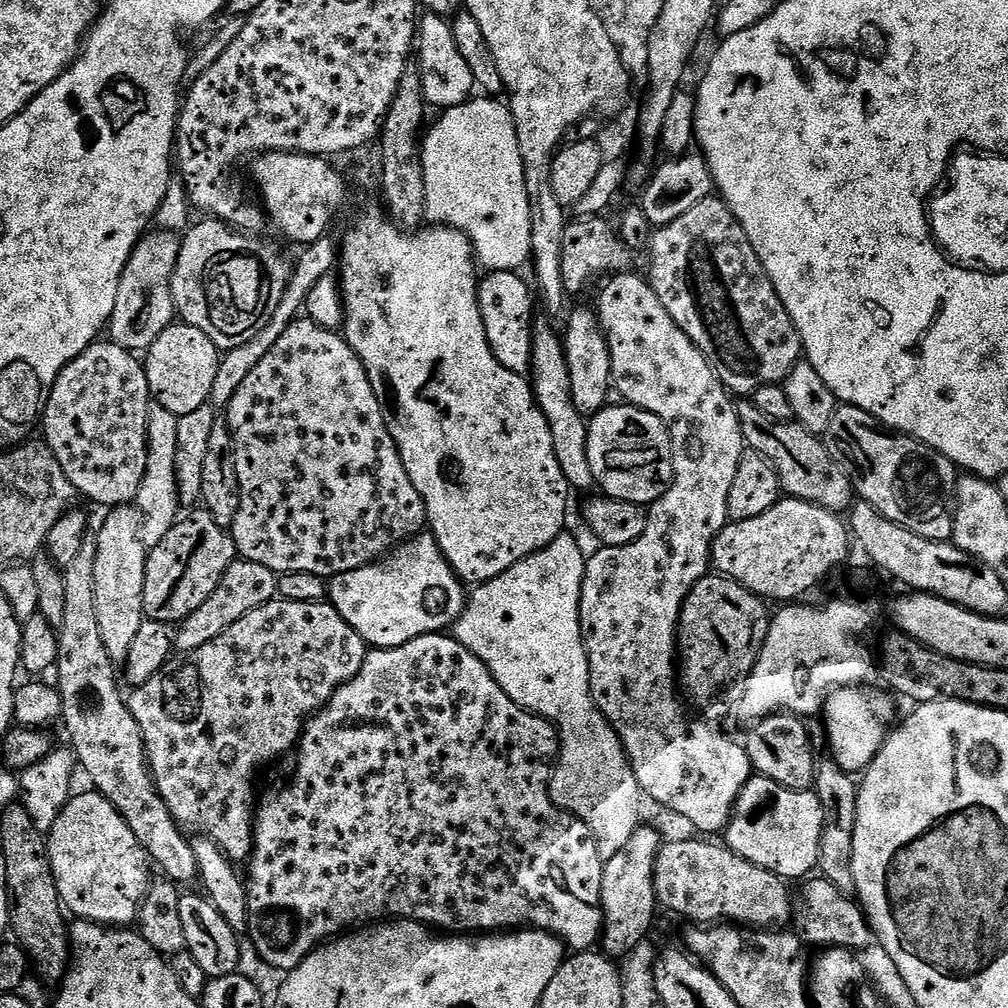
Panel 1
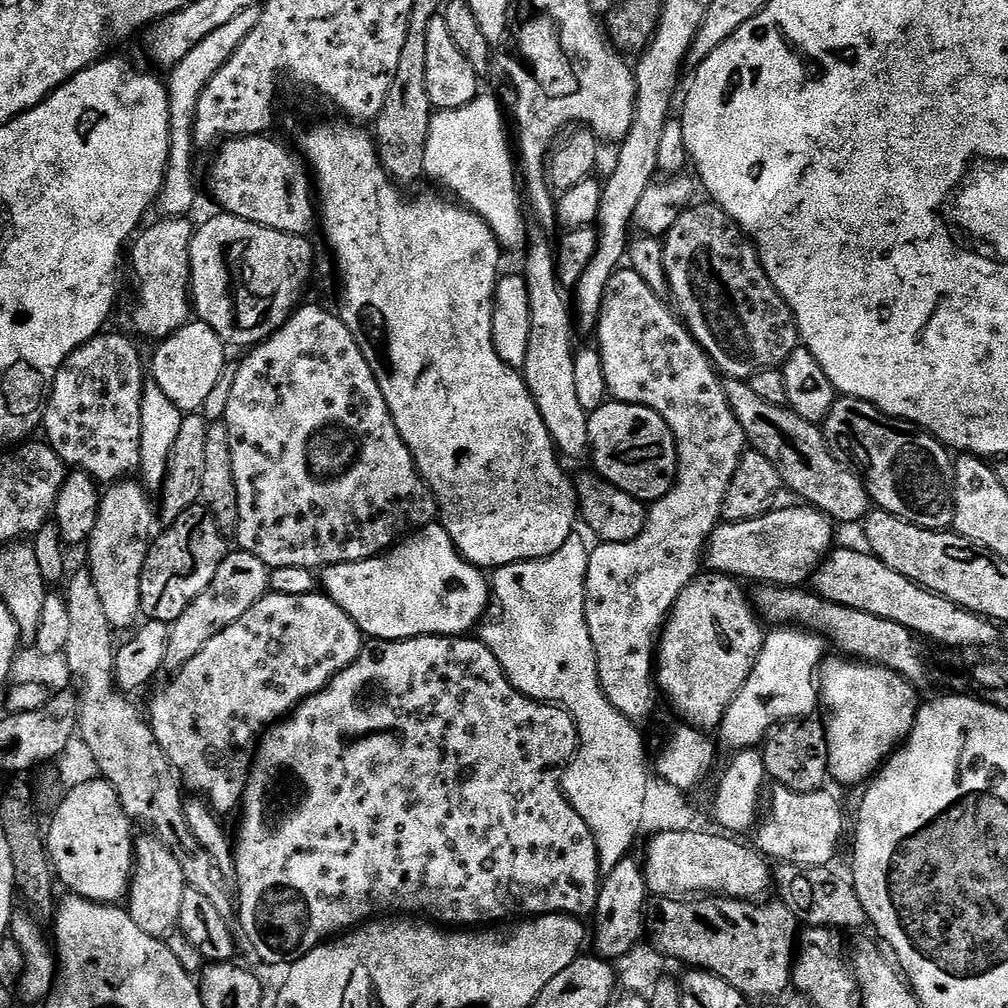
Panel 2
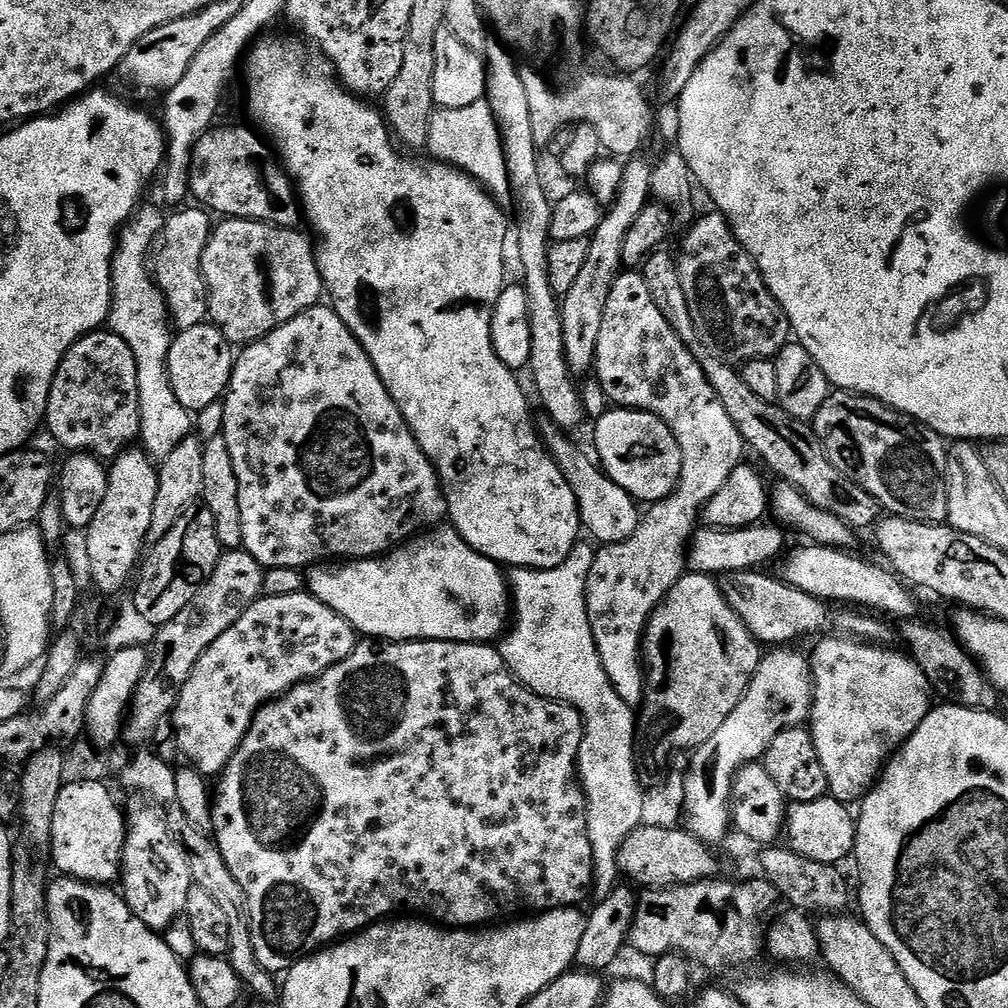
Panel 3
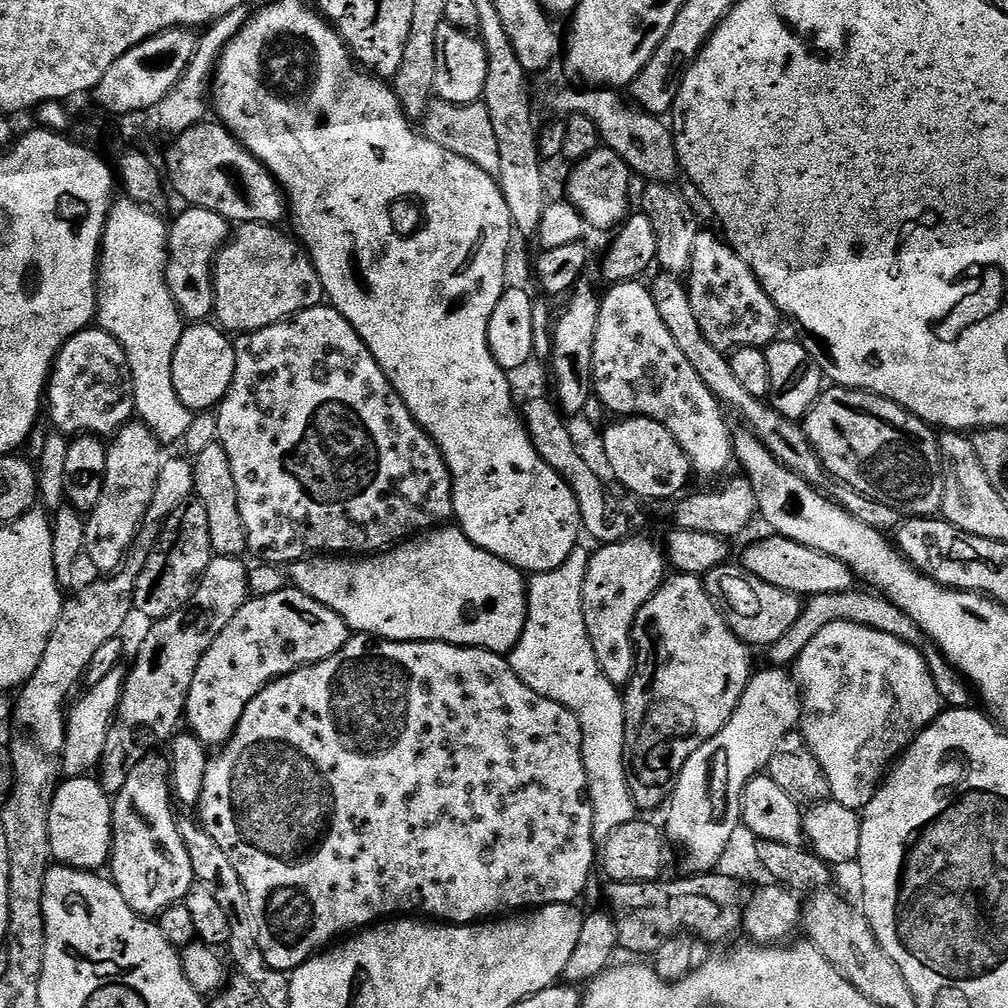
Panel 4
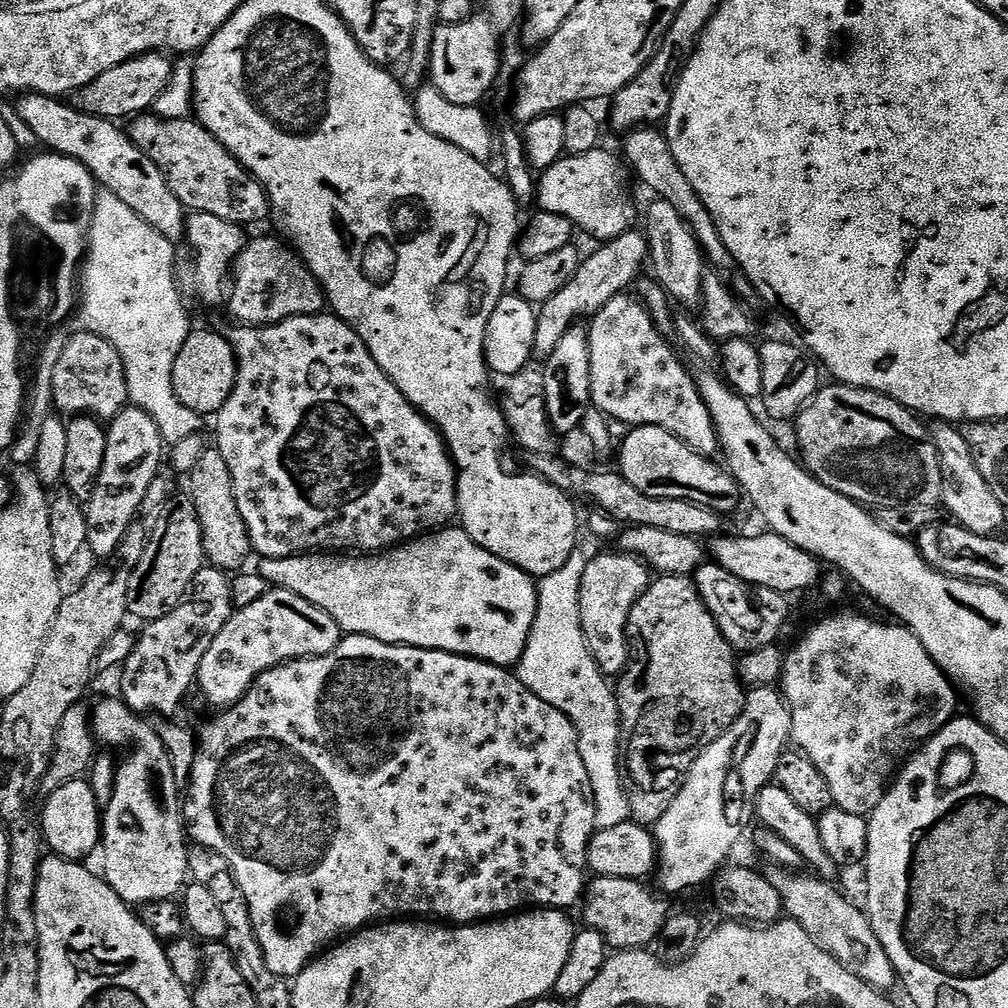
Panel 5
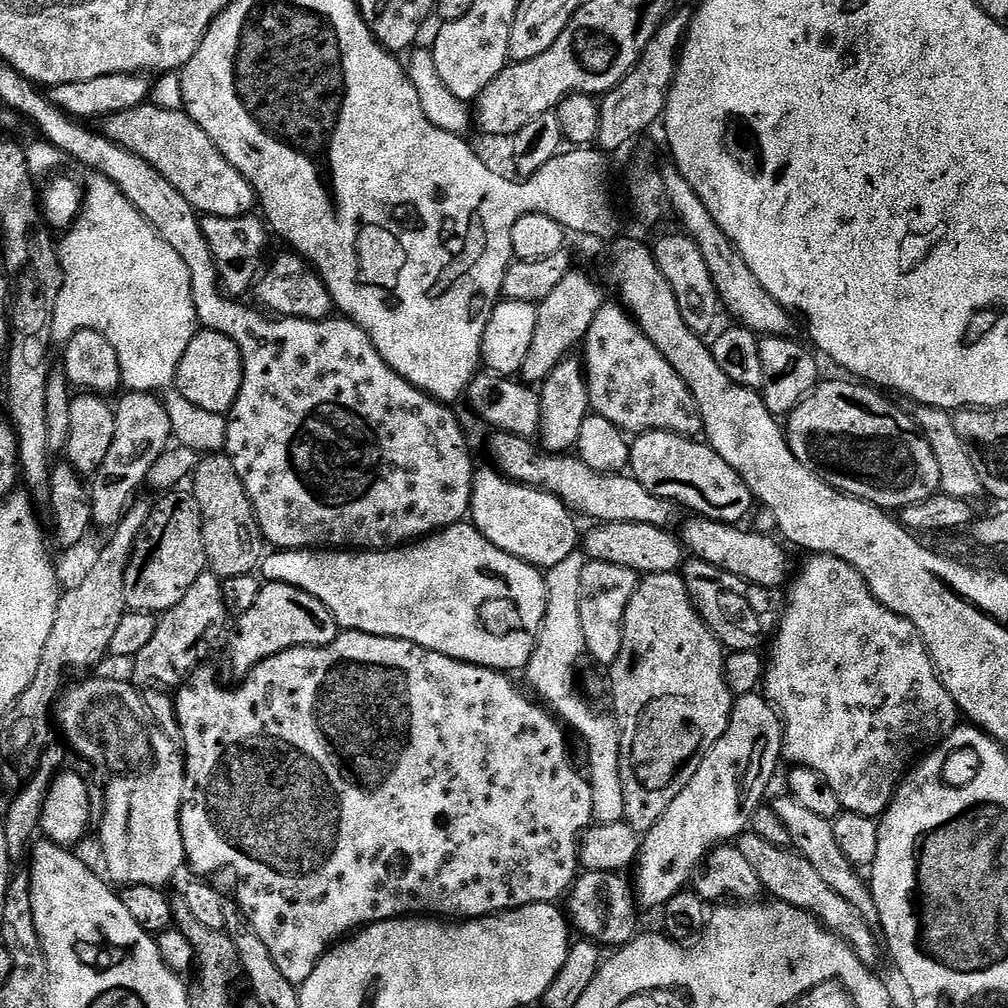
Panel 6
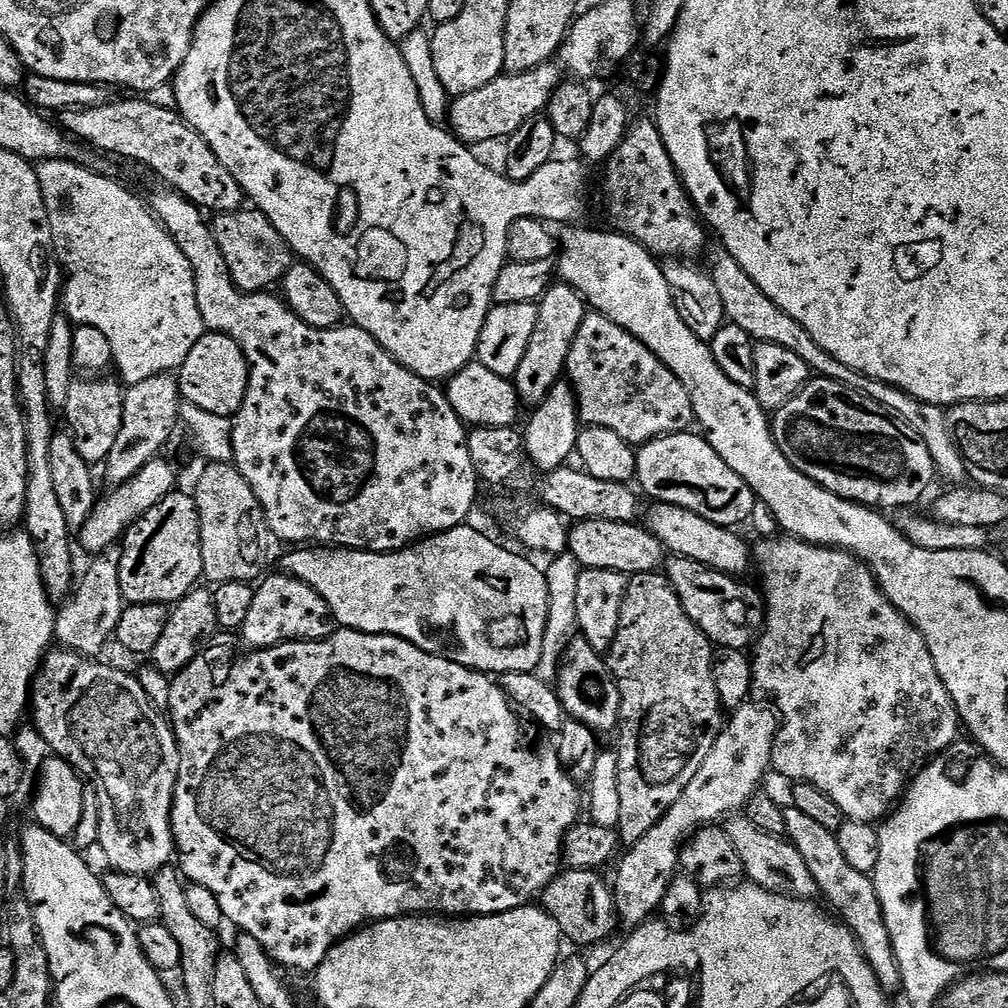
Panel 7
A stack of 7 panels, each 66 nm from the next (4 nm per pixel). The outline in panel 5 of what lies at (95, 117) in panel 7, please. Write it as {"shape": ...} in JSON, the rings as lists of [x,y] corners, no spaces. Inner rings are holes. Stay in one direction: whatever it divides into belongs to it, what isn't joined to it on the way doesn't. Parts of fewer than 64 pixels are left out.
{"shape":[[[141,114],[131,124],[132,140],[162,170],[166,182],[170,182],[170,190],[178,194],[189,213],[214,214],[214,218],[241,226],[269,219],[266,189],[203,124],[192,118],[165,120],[155,114]]]}

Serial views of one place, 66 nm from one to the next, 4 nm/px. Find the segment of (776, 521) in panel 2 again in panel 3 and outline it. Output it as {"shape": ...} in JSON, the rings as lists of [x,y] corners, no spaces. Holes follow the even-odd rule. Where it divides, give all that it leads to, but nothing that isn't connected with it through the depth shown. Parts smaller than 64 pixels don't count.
{"shape":[[[768,523],[753,524],[751,528],[697,527],[686,549],[687,567],[693,572],[709,574],[751,572],[763,569],[768,566],[764,564],[770,563],[776,555],[779,557],[785,551],[783,536],[785,533],[775,523],[772,523],[773,525]]]}

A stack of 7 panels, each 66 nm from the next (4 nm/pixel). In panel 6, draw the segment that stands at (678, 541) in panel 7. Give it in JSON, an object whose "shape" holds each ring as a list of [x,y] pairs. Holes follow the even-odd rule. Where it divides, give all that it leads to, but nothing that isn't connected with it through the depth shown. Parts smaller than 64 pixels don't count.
{"shape":[[[703,518],[691,519],[683,521],[684,529],[679,529],[678,535],[695,559],[710,562],[710,566],[718,566],[718,570],[726,570],[726,574],[734,574],[748,584],[757,584],[769,590],[776,590],[780,583],[783,585],[789,579],[788,556],[784,553],[785,545],[779,539],[771,540],[760,532],[747,532],[744,526]]]}

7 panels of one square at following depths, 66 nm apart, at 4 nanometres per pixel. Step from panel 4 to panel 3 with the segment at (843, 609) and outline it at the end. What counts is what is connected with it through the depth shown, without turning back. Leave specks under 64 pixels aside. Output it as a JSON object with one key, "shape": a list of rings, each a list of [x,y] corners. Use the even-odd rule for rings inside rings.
{"shape":[[[904,618],[898,624],[898,636],[906,649],[907,655],[926,674],[929,685],[938,693],[939,699],[963,708],[973,708],[979,712],[999,713],[1002,697],[1000,691],[993,687],[981,672],[977,661],[964,651],[960,642],[951,631],[943,632],[921,618]]]}

